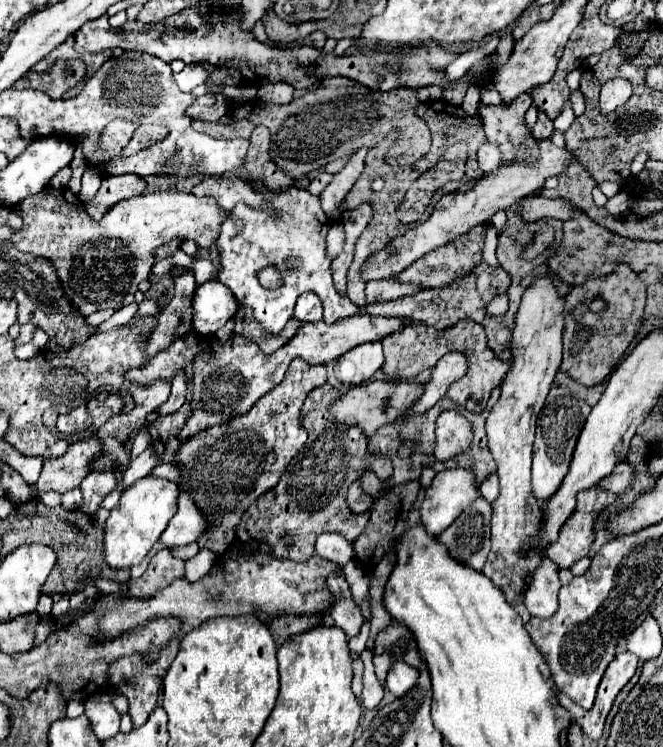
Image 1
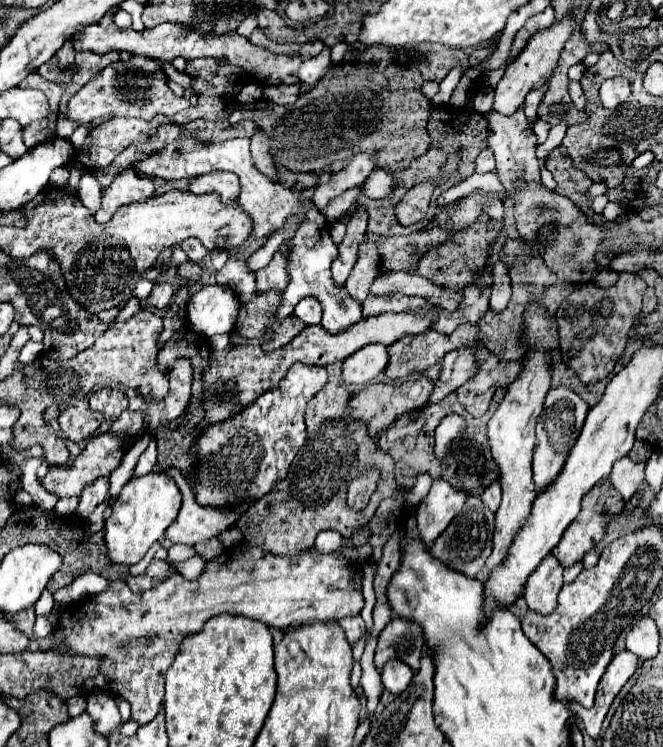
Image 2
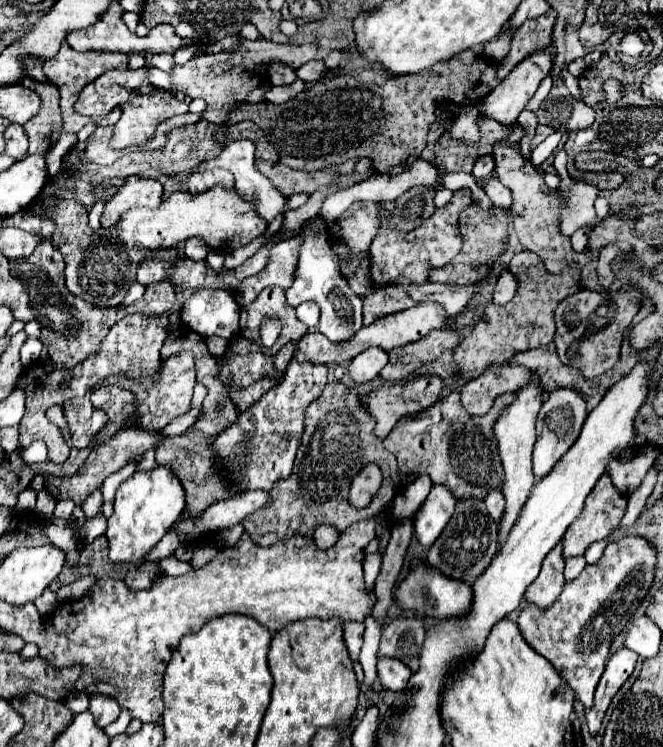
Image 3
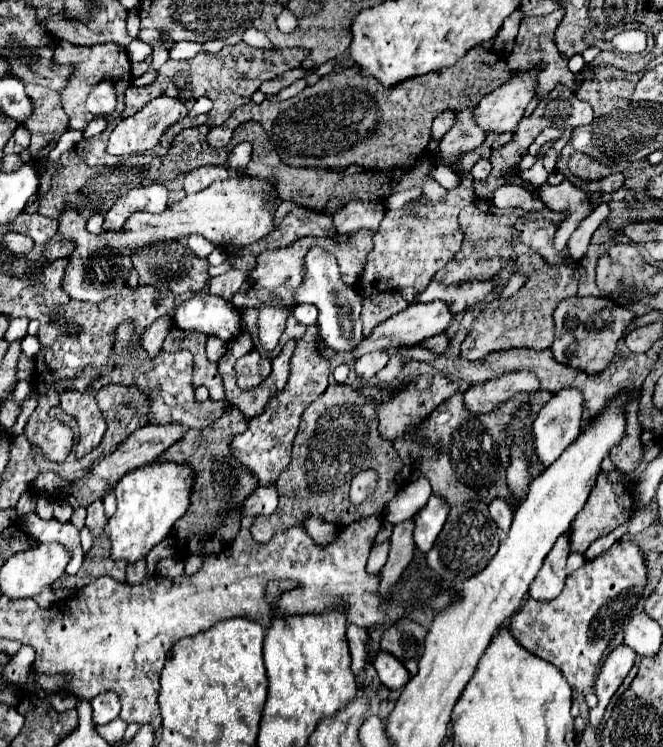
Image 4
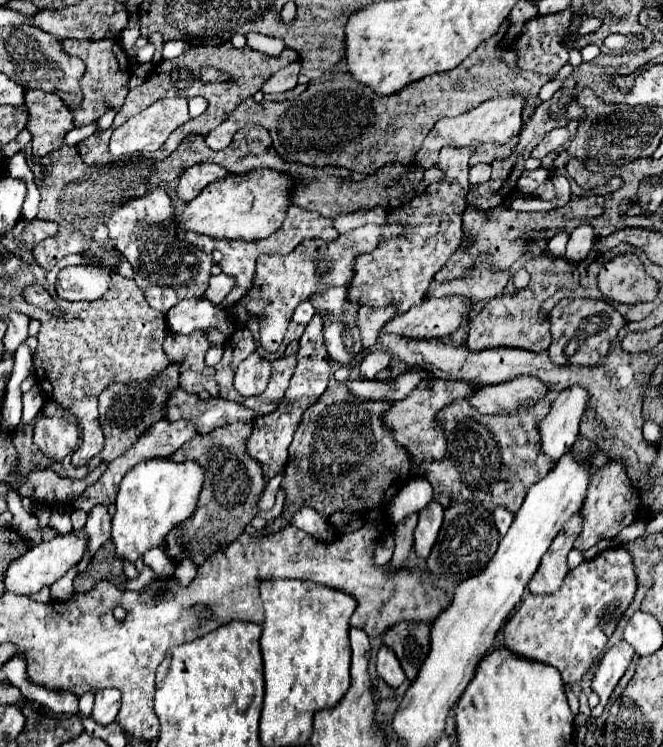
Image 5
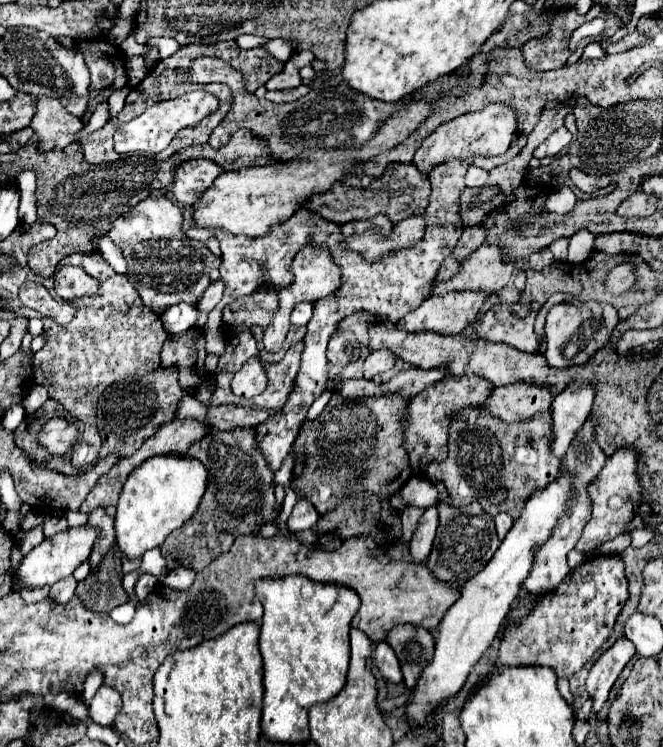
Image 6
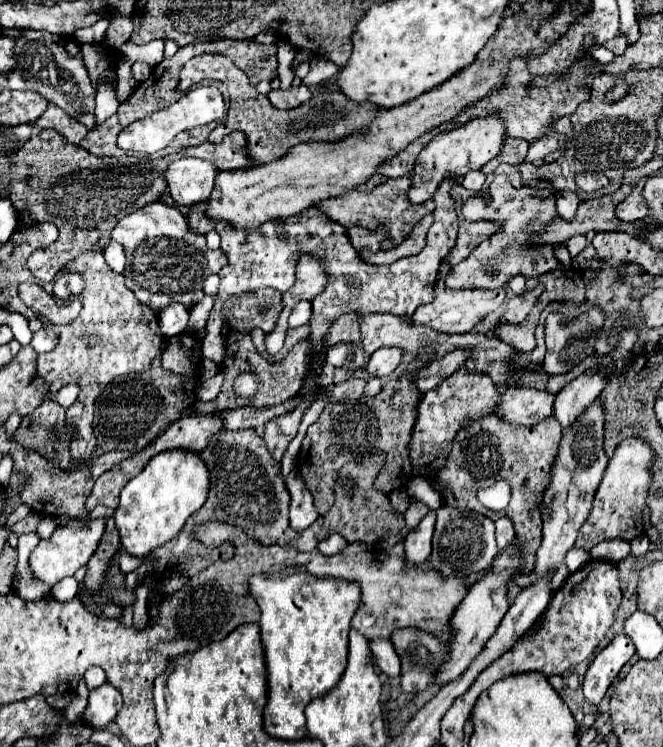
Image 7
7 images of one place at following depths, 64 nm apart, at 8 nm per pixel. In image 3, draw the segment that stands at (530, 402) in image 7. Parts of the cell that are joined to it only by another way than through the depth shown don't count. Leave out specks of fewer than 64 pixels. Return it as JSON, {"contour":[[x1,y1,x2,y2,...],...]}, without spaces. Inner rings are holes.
{"contour":[[500,364,500,366,490,366,480,374,480,380,470,380,464,386,464,396,462,396,462,406,474,414,486,414,496,396,504,394,504,392,516,392,520,388,524,388,524,384,532,382,532,372,528,372,528,368,524,366,508,366,508,364]]}

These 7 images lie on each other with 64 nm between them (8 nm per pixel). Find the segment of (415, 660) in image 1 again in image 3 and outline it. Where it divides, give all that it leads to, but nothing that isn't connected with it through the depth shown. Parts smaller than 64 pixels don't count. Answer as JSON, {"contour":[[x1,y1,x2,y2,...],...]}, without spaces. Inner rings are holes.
{"contour":[[406,616,396,618,382,630,378,656,392,656,404,662,412,672,416,672,424,638,426,628,422,620]]}

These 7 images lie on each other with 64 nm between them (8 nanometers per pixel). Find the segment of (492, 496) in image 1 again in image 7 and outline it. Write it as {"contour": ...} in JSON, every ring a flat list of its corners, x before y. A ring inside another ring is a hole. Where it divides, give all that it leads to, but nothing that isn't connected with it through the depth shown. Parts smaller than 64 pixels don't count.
{"contour":[[508,518,496,520,496,542,498,542,498,546,506,548,514,538,516,538,516,532,514,532,512,522]]}

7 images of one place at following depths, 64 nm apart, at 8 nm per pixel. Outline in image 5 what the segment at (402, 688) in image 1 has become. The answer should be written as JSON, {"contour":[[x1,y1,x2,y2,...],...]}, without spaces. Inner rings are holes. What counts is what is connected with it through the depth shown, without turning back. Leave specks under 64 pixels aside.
{"contour":[[380,646,378,656,376,656,376,670,380,674,380,678,390,684,392,688,398,688,402,682,406,682,406,676,400,668,400,662,396,658,396,654,388,648,388,646]]}

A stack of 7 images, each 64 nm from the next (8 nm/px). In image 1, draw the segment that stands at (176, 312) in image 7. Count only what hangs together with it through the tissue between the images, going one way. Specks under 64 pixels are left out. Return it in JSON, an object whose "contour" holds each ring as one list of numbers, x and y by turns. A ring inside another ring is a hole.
{"contour":[[218,280,196,288,192,298,192,326,202,336,216,334,238,310,238,300,232,290]]}

